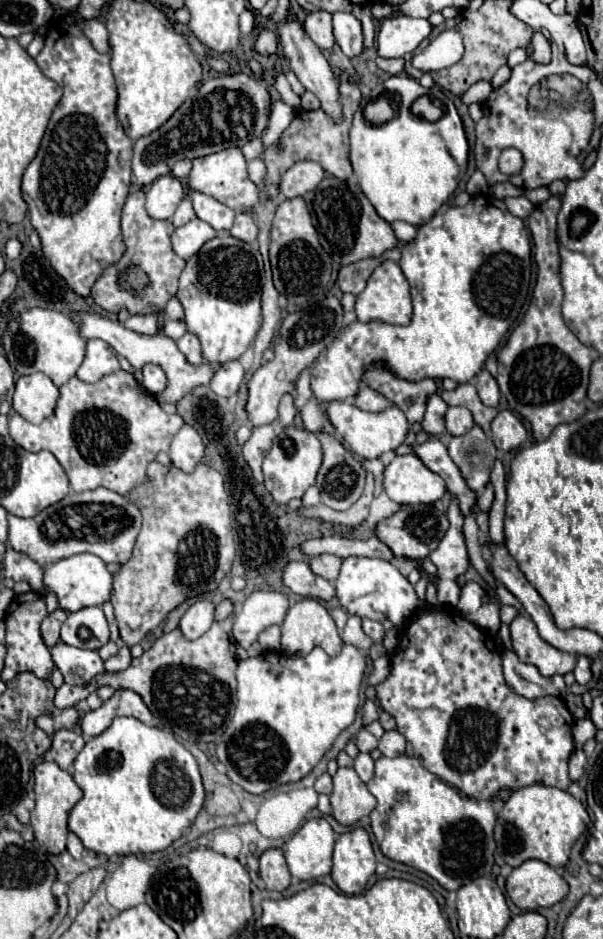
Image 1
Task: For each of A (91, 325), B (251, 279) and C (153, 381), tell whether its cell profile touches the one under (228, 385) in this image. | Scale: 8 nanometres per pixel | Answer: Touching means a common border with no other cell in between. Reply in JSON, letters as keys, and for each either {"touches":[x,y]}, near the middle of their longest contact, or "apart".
{"A":{"touches":[212,376]},"B":{"touches":[226,361]},"C":"apart"}

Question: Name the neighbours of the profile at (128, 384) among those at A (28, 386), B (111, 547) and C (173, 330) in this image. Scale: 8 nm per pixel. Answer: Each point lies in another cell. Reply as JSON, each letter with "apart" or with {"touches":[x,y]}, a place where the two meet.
{"A":{"touches":[43,419]},"B":{"touches":[99,487]},"C":"apart"}

